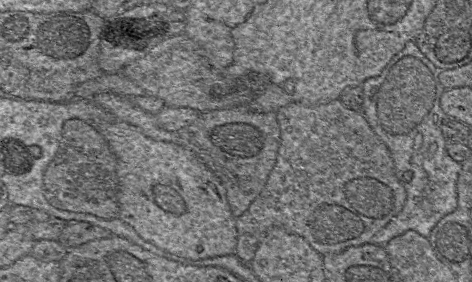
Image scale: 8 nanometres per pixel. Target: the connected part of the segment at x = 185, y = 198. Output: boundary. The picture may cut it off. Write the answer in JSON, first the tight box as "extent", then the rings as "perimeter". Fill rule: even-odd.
{"extent":[96,121,237,260],"perimeter":[[[115,121],[104,128],[96,128],[107,141],[111,151],[117,160],[117,178],[118,178],[118,218],[130,225],[136,233],[145,241],[148,241],[158,248],[176,256],[190,259],[203,260],[219,256],[232,255],[236,253],[237,230],[236,218],[233,216],[227,202],[226,190],[219,178],[190,150],[183,146],[164,141],[156,141],[145,134],[138,128],[121,121]]]}

